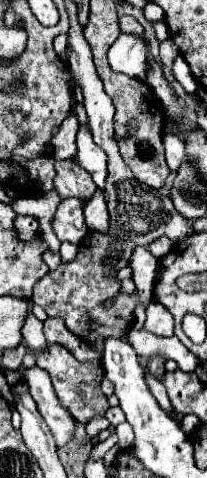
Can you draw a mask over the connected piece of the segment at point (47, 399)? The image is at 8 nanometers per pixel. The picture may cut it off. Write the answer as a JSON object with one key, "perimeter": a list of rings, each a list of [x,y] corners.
{"perimeter":[[[31,367],[31,369],[25,369],[23,375],[27,379],[29,393],[31,393],[33,401],[37,403],[39,413],[43,415],[49,431],[55,437],[55,445],[63,447],[75,435],[73,415],[57,399],[55,391],[51,387],[51,377],[47,375],[47,371],[43,371],[39,367]]]}

